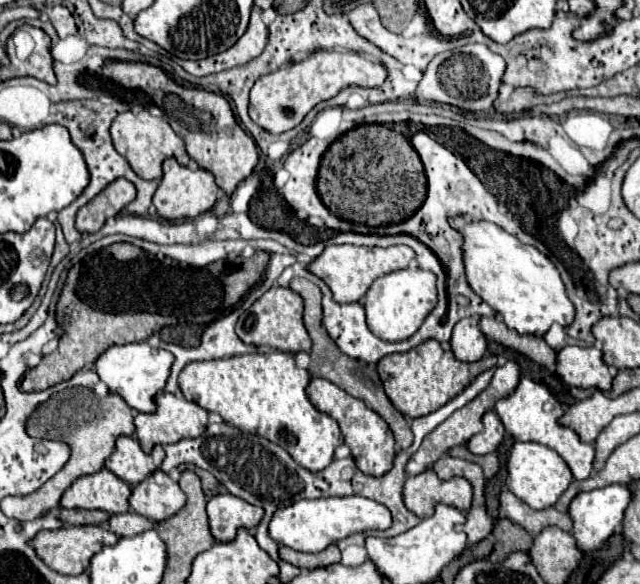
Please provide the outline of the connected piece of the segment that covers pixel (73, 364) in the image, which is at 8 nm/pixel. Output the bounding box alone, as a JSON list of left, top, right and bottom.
[19,271,163,391]

